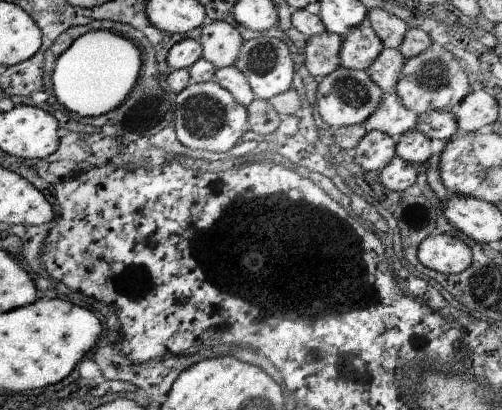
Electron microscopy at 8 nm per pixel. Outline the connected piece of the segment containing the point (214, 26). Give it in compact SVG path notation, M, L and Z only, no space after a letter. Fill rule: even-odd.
M206 21L197 40L202 45L202 57L218 69L236 64L240 58L242 45L245 43L240 32L226 21Z

